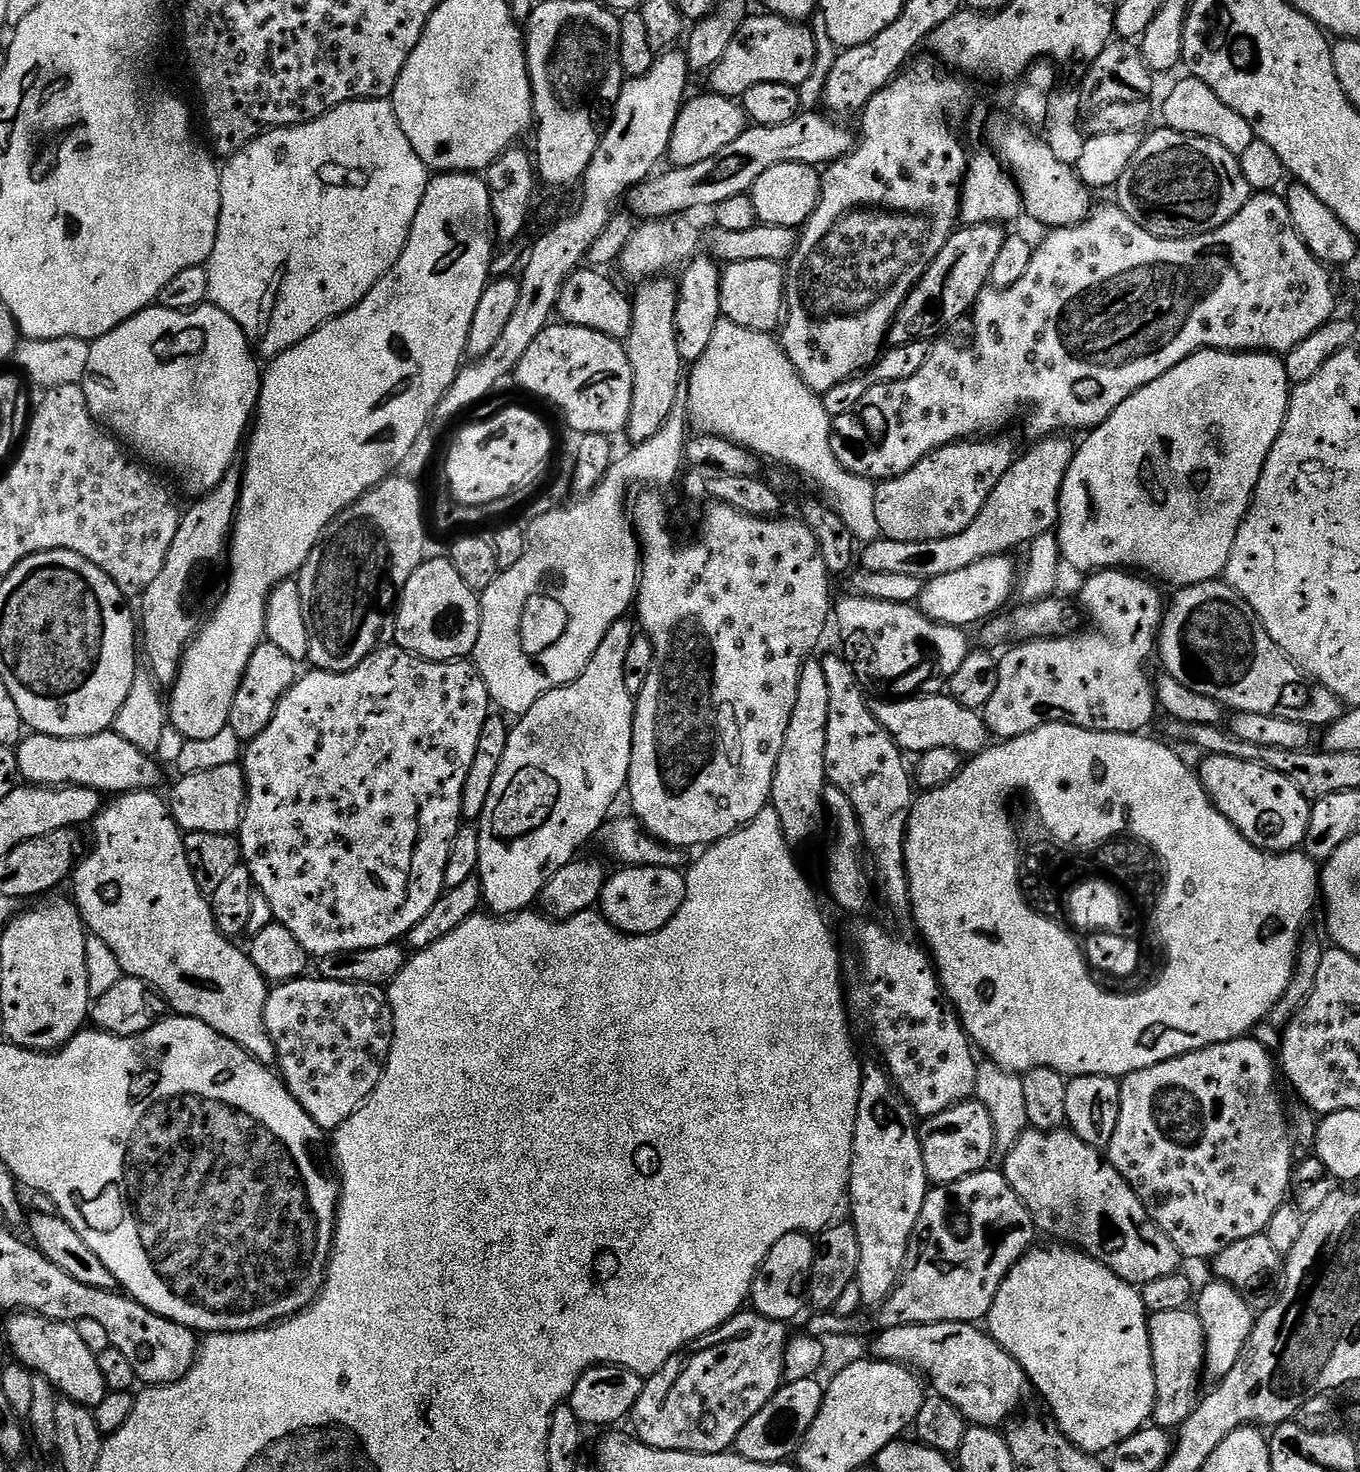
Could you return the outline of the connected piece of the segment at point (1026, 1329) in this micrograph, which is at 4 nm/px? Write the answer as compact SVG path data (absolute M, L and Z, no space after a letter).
M1052 1242L1049 1245L1049 1248L1040 1248L1041 1246L1029 1248L1027 1254L1009 1270L1007 1278L1002 1282L1002 1286L994 1298L994 1306L988 1311L986 1328L992 1339L997 1340L1016 1359L1018 1366L1022 1366L1022 1370L1028 1375L1029 1385L1035 1391L1036 1388L1040 1391L1041 1398L1048 1403L1049 1410L1047 1409L1047 1411L1050 1413L1051 1419L1055 1420L1057 1426L1060 1427L1060 1433L1074 1447L1081 1448L1083 1452L1108 1454L1116 1445L1121 1444L1126 1438L1130 1438L1135 1432L1139 1432L1152 1419L1156 1391L1154 1390L1154 1366L1152 1365L1150 1334L1148 1333L1150 1313L1144 1308L1139 1291L1133 1285L1114 1275L1107 1266L1099 1264L1094 1257L1060 1242Z

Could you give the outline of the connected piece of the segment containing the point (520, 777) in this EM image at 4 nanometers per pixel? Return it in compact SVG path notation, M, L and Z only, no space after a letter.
M625 618L614 622L602 638L598 650L594 650L594 658L578 674L574 682L570 682L561 688L550 690L530 710L522 717L519 717L511 725L506 742L506 754L502 754L502 766L498 766L498 774L494 774L494 786L490 786L490 798L486 798L484 812L478 821L478 831L480 834L480 849L478 850L478 879L480 881L480 895L489 913L495 914L500 918L507 918L513 914L519 914L531 909L537 903L541 890L562 870L567 864L573 863L577 859L576 851L587 842L588 839L595 837L600 829L604 827L609 819L608 811L612 808L612 803L627 789L628 775L630 774L630 758L632 757L632 739L634 738L634 718L636 717L636 701L626 690L626 653L630 651L630 642L634 635L632 629L633 621Z

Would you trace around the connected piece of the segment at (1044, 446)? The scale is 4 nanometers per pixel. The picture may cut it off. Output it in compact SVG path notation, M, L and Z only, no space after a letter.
M1064 434L1040 438L1025 456L1017 455L1002 482L990 490L990 498L986 498L986 506L982 506L978 518L962 534L930 542L870 540L863 545L864 553L859 553L859 567L870 574L902 574L927 582L942 578L942 574L966 570L966 566L974 566L982 558L1015 553L1015 548L1023 549L1040 535L1051 533L1060 519L1062 482L1077 449L1068 439Z

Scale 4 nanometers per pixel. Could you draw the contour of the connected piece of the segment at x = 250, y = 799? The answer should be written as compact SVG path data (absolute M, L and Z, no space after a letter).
M395 646L384 647L377 647L376 651L371 652L361 664L354 666L354 670L346 670L345 672L308 670L305 676L303 673L303 675L296 679L294 686L290 686L290 690L284 695L282 702L278 702L278 708L274 710L274 716L270 718L270 724L266 726L266 730L262 730L262 734L258 734L258 738L247 741L245 748L248 749L244 752L244 760L242 759L244 781L248 784L248 793L244 799L244 817L240 819L240 830L238 833L242 863L247 866L252 875L255 891L268 901L273 921L286 926L286 930L290 930L290 934L294 934L294 938L298 940L308 952L309 957L312 958L329 956L330 954L342 954L343 952L370 950L371 948L386 946L387 944L399 941L401 938L407 937L410 929L418 922L422 922L422 918L426 918L430 906L434 906L434 902L438 902L438 898L445 891L444 875L446 874L448 855L452 849L456 831L462 827L460 807L462 806L462 790L466 786L466 774L470 774L470 762L474 762L474 754L478 746L478 734L482 734L482 722L486 722L486 718L490 715L490 701L488 691L486 690L486 682L481 678L475 663L469 662L467 659L450 660L447 662L442 660L424 660L420 656L412 655L405 648L397 648Z

